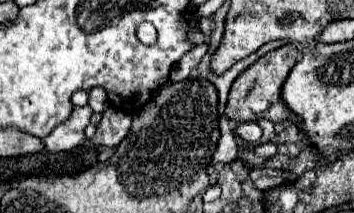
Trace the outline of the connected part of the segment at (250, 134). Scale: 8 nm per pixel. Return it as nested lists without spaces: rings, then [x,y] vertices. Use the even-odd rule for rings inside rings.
[[[244,122],[234,128],[234,132],[246,142],[258,142],[262,136],[262,128],[256,122]]]

